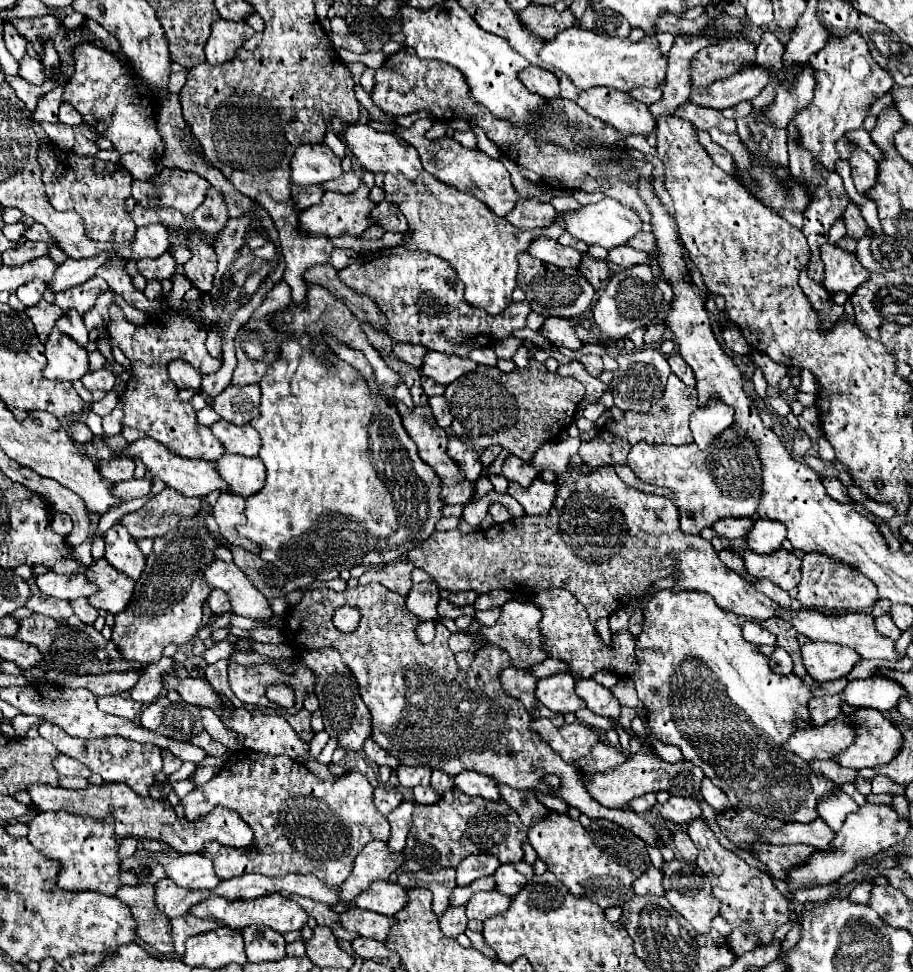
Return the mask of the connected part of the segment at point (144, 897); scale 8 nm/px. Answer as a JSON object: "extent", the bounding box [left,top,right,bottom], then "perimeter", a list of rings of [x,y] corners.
{"extent":[117,884,173,954],"perimeter":[[[141,884],[135,888],[123,886],[117,892],[135,918],[135,936],[145,946],[157,954],[171,954],[173,952],[173,938],[171,938],[171,924],[169,918],[163,916],[157,906],[153,904],[153,886]]]}

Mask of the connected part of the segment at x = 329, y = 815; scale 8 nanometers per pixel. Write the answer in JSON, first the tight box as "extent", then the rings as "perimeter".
{"extent":[183,754,389,888],"perimeter":[[[249,754],[239,760],[239,766],[229,762],[207,784],[195,786],[183,798],[185,818],[199,820],[199,816],[207,816],[211,808],[221,804],[239,812],[253,828],[255,836],[251,848],[207,844],[207,848],[199,852],[213,862],[219,880],[249,872],[263,876],[313,874],[333,888],[351,874],[355,856],[369,840],[385,842],[389,836],[389,822],[375,810],[373,788],[367,778],[359,772],[343,778],[345,782],[327,782],[287,756],[269,758],[263,754]]]}

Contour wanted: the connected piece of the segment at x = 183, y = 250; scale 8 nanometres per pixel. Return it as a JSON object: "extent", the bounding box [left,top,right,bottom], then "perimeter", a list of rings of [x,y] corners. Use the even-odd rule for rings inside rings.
{"extent":[169,244,191,264],"perimeter":[[[171,244],[169,251],[171,252],[172,256],[175,256],[175,261],[178,264],[184,264],[191,257],[191,252],[185,245]]]}

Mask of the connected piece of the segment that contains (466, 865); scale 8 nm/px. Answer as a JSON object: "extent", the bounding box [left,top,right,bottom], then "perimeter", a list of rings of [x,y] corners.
{"extent":[457,854,499,886],"perimeter":[[[479,854],[479,856],[467,856],[459,866],[457,866],[457,886],[467,886],[477,878],[489,876],[499,868],[499,860],[491,854]]]}

